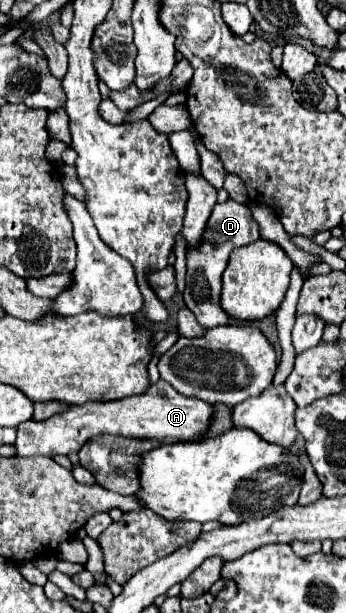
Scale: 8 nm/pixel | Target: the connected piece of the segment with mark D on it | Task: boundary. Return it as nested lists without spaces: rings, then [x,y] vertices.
[[[225,201],[225,203],[215,203],[209,221],[205,225],[205,235],[201,237],[201,243],[197,247],[187,247],[187,285],[183,291],[183,301],[185,305],[195,313],[197,321],[211,329],[217,325],[227,325],[229,317],[225,311],[221,311],[219,305],[219,293],[221,293],[221,275],[227,267],[231,249],[249,245],[259,239],[259,225],[251,217],[251,211],[247,205],[235,203],[235,201]]]

